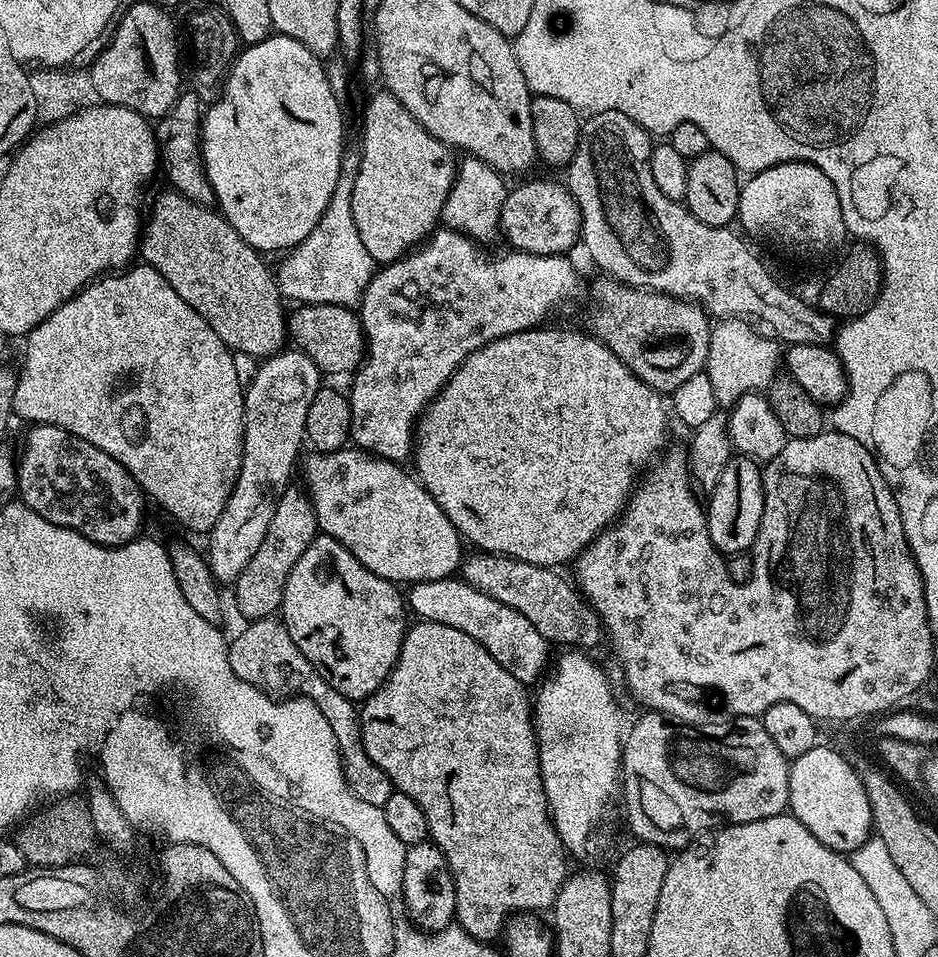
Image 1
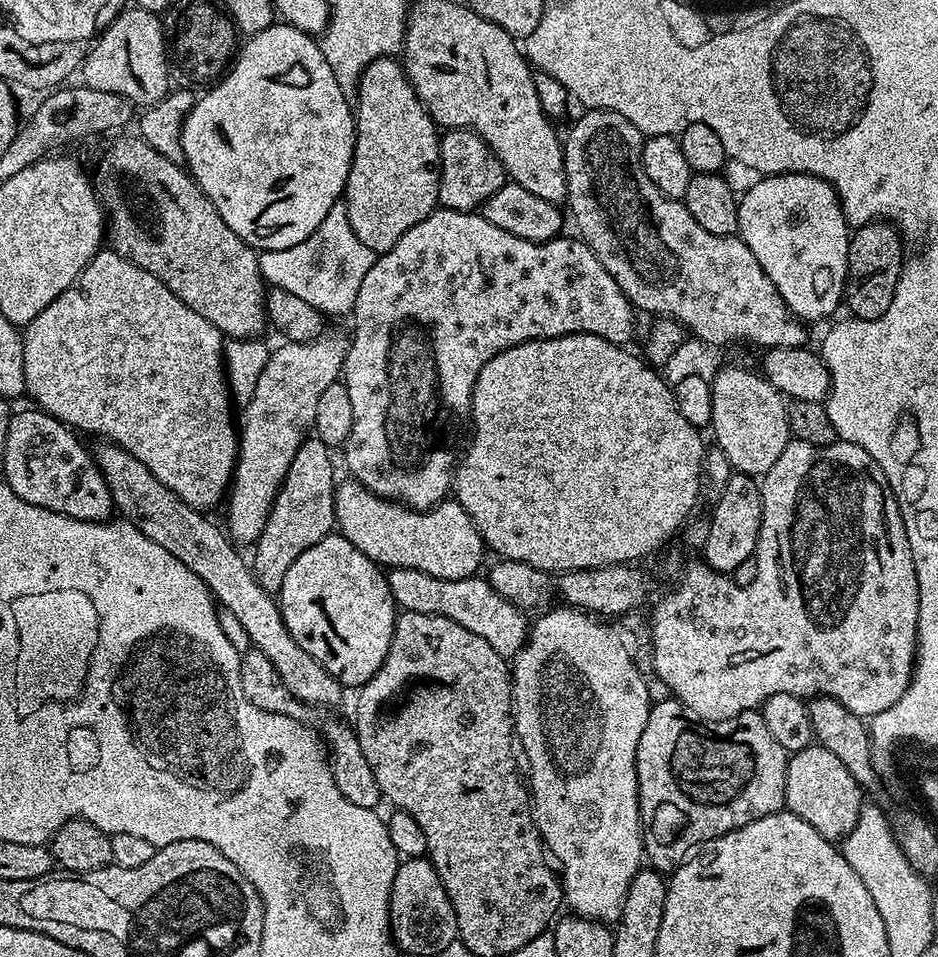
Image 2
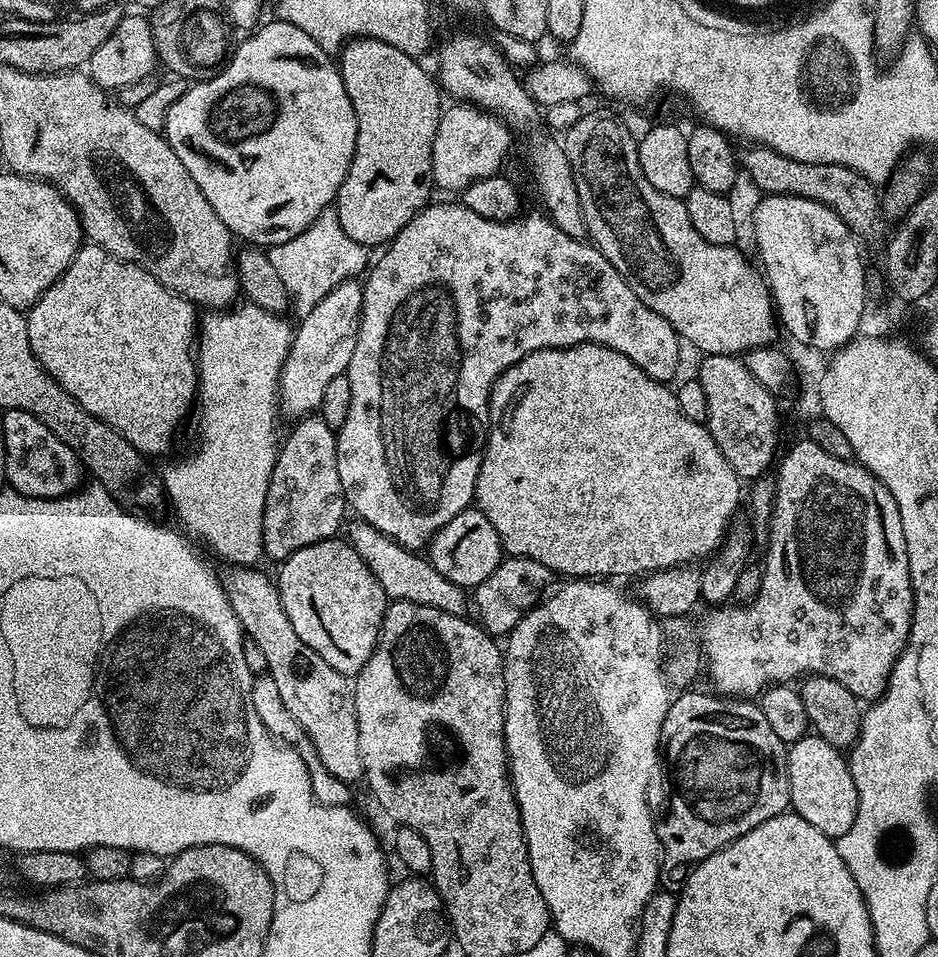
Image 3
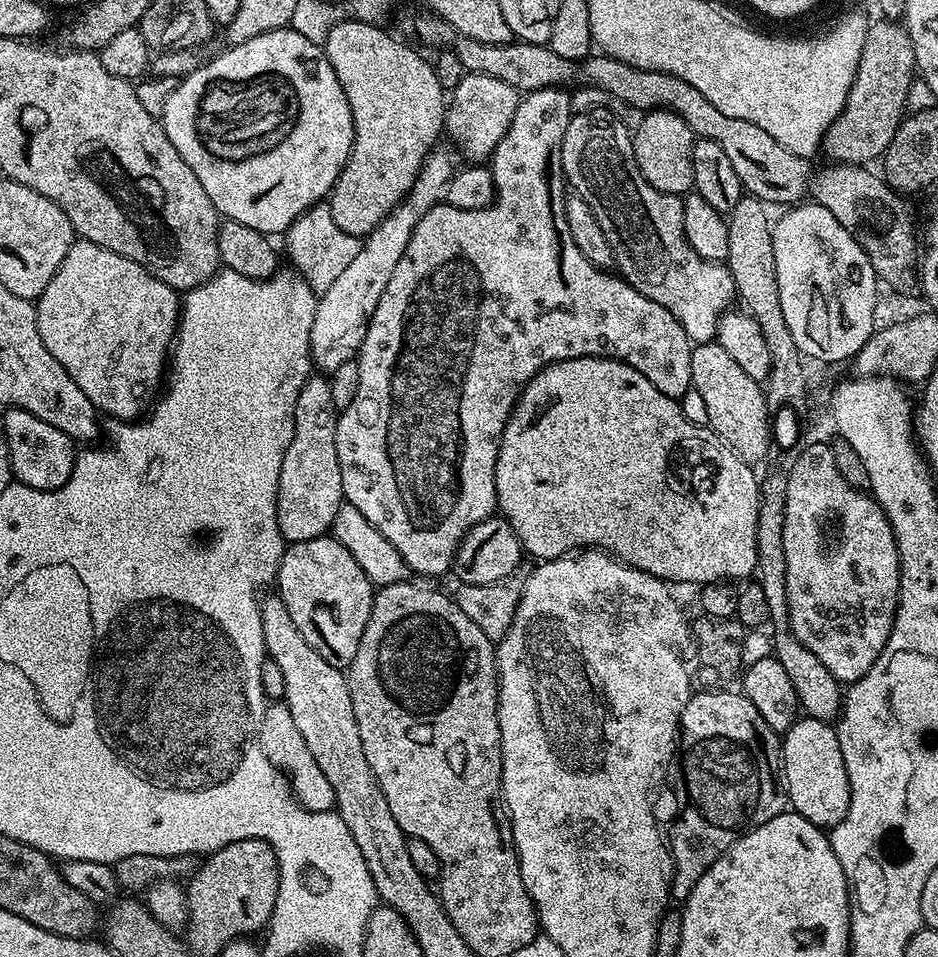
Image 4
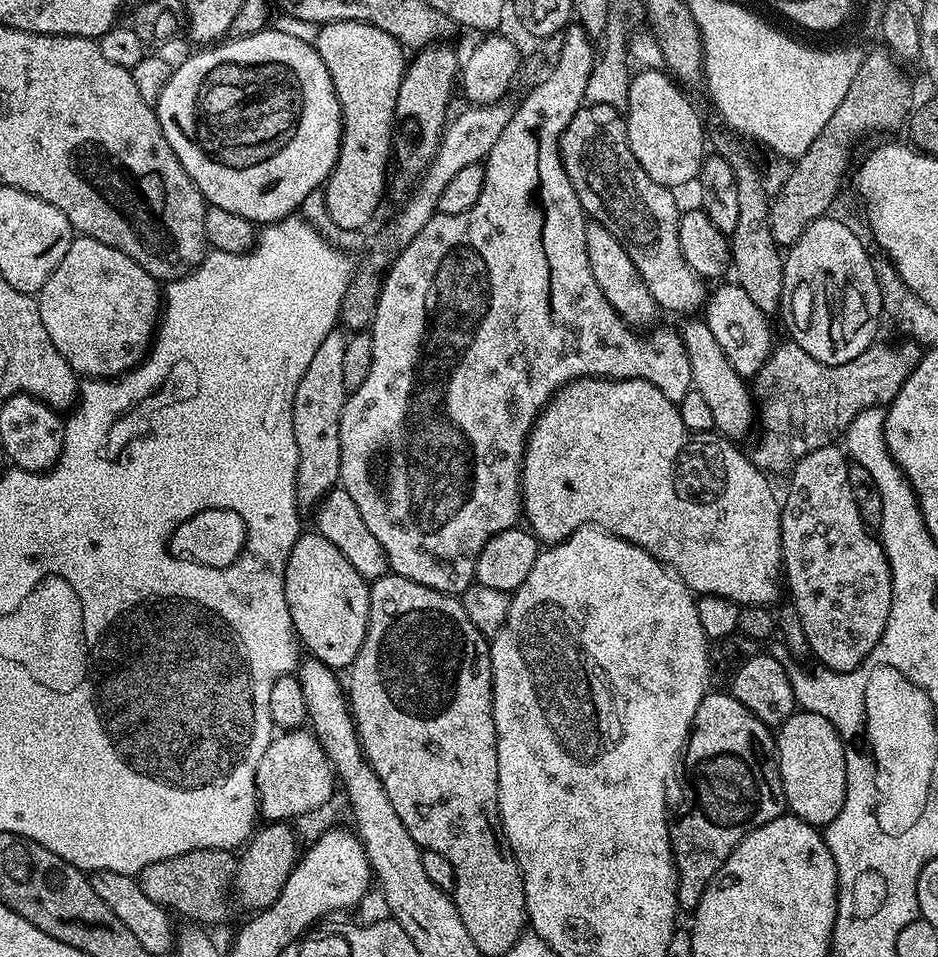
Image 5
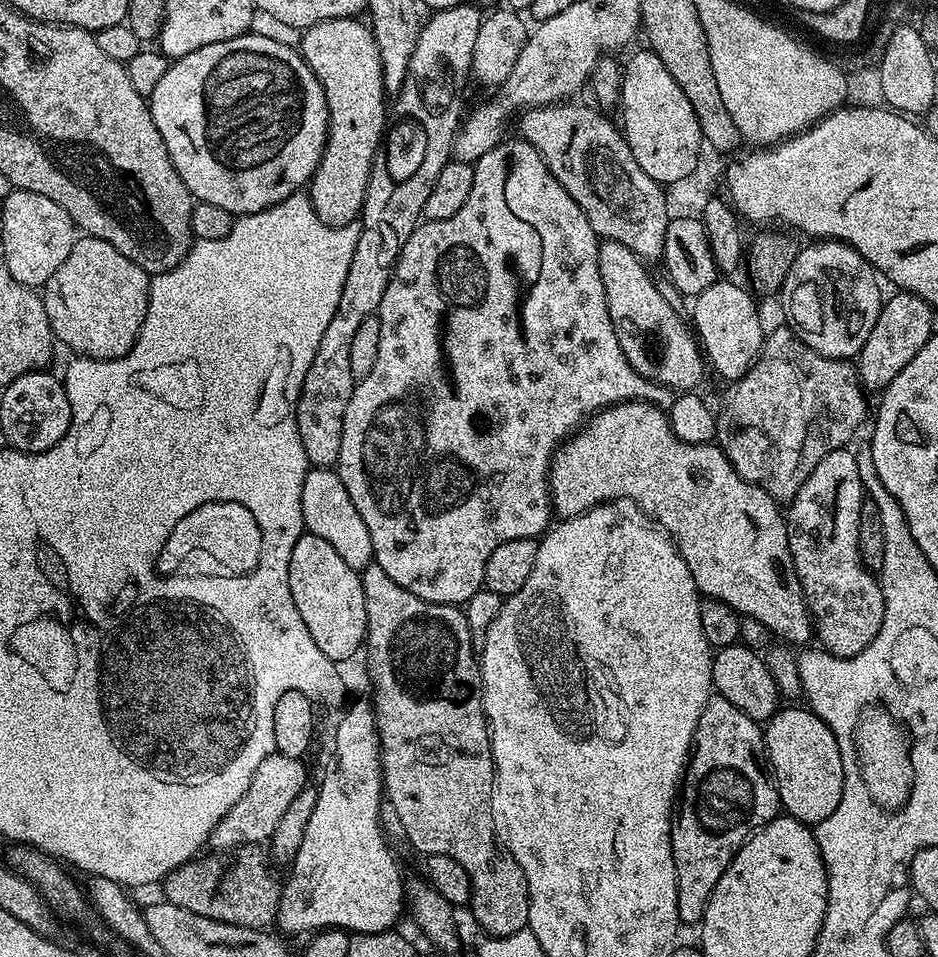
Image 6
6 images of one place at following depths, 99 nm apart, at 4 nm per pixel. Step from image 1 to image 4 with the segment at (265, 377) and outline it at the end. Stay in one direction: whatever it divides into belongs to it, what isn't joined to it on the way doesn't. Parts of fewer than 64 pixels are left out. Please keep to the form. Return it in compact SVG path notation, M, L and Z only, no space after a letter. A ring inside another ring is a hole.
M433 150L424 159L418 178L414 178L414 186L405 194L400 205L389 214L379 226L363 237L357 256L330 282L326 291L319 293L314 314L314 326L310 326L310 357L313 365L321 373L330 374L342 366L342 362L357 359L362 342L366 338L368 319L378 306L378 298L382 298L382 290L386 290L386 282L398 264L398 258L406 250L406 242L418 224L435 204L444 199L444 191L450 182L458 164L452 161L448 152Z

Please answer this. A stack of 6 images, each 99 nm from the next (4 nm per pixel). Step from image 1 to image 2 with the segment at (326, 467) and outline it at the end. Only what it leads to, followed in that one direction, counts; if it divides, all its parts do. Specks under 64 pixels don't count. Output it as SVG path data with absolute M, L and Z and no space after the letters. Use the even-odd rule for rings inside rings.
M351 478L336 486L336 528L339 535L358 546L366 558L385 569L405 568L434 578L457 580L481 571L486 545L470 514L454 498L445 498L432 508L410 508L403 502L383 500Z

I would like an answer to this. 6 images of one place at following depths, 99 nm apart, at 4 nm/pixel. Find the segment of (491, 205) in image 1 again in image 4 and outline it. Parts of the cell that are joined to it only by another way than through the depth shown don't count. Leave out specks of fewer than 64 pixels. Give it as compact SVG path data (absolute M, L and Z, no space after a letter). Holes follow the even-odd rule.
M470 72L461 77L456 89L453 92L451 89L446 104L446 136L464 151L464 156L468 159L465 161L484 162L491 157L498 142L502 142L506 130L510 130L514 110L518 110L522 96L514 86L506 86L506 82L481 72Z

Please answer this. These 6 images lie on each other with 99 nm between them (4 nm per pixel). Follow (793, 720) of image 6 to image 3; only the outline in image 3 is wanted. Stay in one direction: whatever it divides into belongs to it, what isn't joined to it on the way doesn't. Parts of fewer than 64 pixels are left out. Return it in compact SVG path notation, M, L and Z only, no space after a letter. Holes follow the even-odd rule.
M809 734L788 749L788 781L792 802L791 811L806 818L814 830L838 838L854 826L854 814L858 814L858 790L848 769L845 753L830 746L821 736Z

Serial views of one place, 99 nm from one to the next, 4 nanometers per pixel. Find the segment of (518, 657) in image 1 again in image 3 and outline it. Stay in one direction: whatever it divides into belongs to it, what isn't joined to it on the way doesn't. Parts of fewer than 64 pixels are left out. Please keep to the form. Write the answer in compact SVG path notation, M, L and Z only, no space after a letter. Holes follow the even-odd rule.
M353 519L353 524L347 525L346 539L352 545L354 551L366 562L370 574L378 578L378 586L382 586L389 601L405 600L406 602L418 602L418 606L434 606L434 610L446 610L455 616L465 615L470 600L465 589L459 588L454 582L442 578L438 570L434 570L432 561L427 555L419 551L403 548L386 534L379 532L374 526L370 526L365 520Z

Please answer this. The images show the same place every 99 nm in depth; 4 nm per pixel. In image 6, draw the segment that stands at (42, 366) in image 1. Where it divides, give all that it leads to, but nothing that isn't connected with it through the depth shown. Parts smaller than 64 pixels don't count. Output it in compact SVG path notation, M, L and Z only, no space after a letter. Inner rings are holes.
M81 235L79 239L77 239L76 245L70 250L70 254L66 254L66 262L62 262L62 266L58 266L58 270L54 270L54 274L44 283L42 289L46 318L52 327L53 337L55 337L59 343L61 340L61 342L72 351L72 354L75 354L77 357L89 356L91 360L113 360L114 358L122 358L132 349L136 341L136 335L142 330L142 322L146 318L146 310L148 309L149 283L149 273L144 272L142 266L130 262L130 258L118 254L118 250L114 250L114 246L110 246L110 242L102 242L102 238Z

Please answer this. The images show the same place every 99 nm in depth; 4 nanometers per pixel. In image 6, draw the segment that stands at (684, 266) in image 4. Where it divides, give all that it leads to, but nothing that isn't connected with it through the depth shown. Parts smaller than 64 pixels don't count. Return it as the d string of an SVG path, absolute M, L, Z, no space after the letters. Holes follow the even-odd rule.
M561 102L555 106L545 106L543 108L527 109L519 117L519 135L542 154L550 174L558 178L558 182L578 202L582 214L590 222L590 226L595 230L597 237L622 242L635 256L640 257L645 262L651 260L659 261L664 255L664 243L666 242L666 226L669 217L666 208L665 189L634 158L630 146L626 142L623 131L616 128L607 120L603 111L595 107L587 108L584 104L572 104L576 102Z

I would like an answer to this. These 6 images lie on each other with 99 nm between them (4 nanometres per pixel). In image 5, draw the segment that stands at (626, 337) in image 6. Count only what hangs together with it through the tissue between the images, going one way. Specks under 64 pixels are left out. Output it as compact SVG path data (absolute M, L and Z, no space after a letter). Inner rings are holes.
M588 222L586 258L590 258L590 274L594 274L594 282L598 282L598 290L602 290L602 294L606 294L606 302L610 302L610 306L614 306L614 310L625 322L636 330L640 330L643 324L655 322L658 306L654 302L646 282L642 282L642 278L638 274L634 262L630 262L630 254L626 254L622 242L618 242L618 238L614 238L614 234L610 234L610 230L606 230L606 226Z

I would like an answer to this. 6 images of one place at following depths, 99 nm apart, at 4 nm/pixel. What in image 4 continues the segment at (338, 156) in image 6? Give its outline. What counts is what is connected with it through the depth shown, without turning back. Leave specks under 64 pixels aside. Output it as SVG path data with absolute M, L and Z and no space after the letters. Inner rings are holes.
M355 18L341 19L332 25L332 29L328 32L328 37L322 42L324 53L328 55L330 66L334 70L334 74L338 78L338 82L342 86L342 90L346 94L346 102L350 102L350 114L352 115L352 125L354 126L354 134L352 135L352 152L348 156L346 166L342 170L342 174L336 180L336 185L332 187L330 193L330 203L332 205L332 213L334 214L334 222L338 222L338 226L342 226L342 230L346 230L346 234L354 234L358 237L365 237L369 232L376 229L382 221L395 210L400 201L403 200L405 194L410 190L410 186L414 186L414 178L418 178L420 168L424 165L424 159L437 147L436 139L442 136L445 131L444 117L446 115L446 88L440 85L440 80L436 77L436 72L411 48L408 44L403 44L396 36L391 36L380 24L368 24L364 20Z

